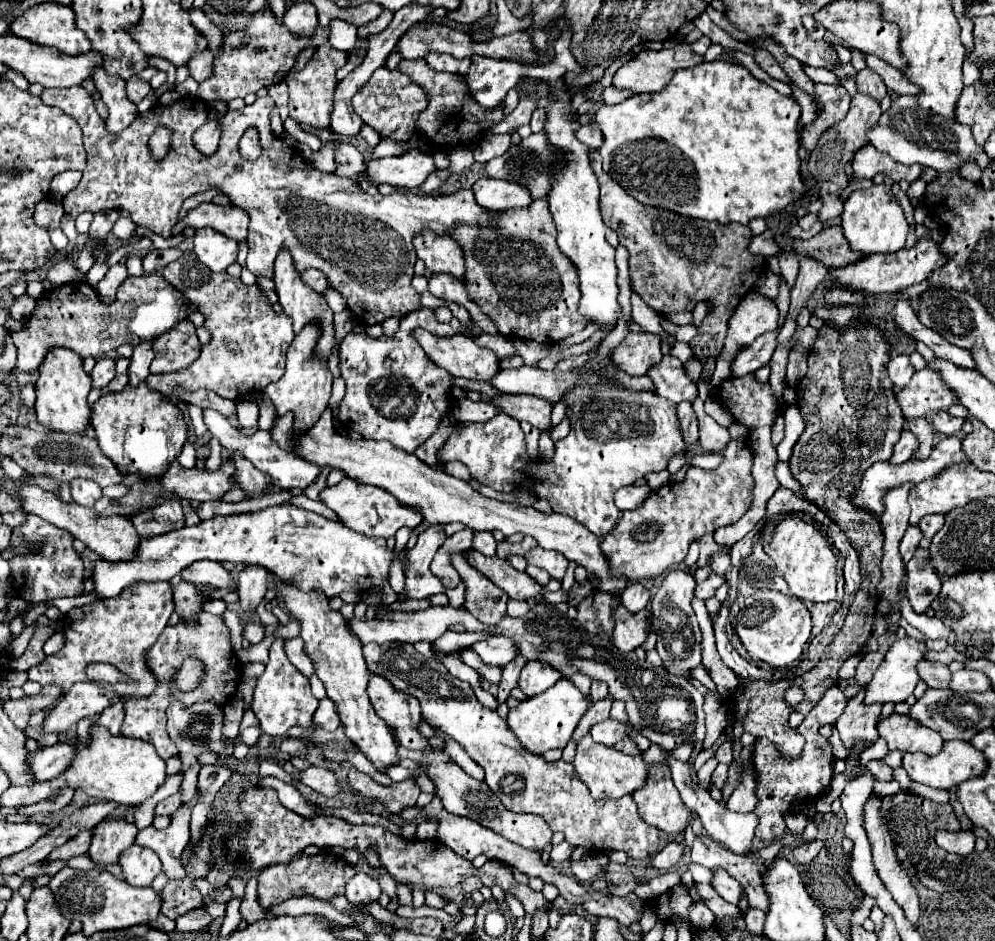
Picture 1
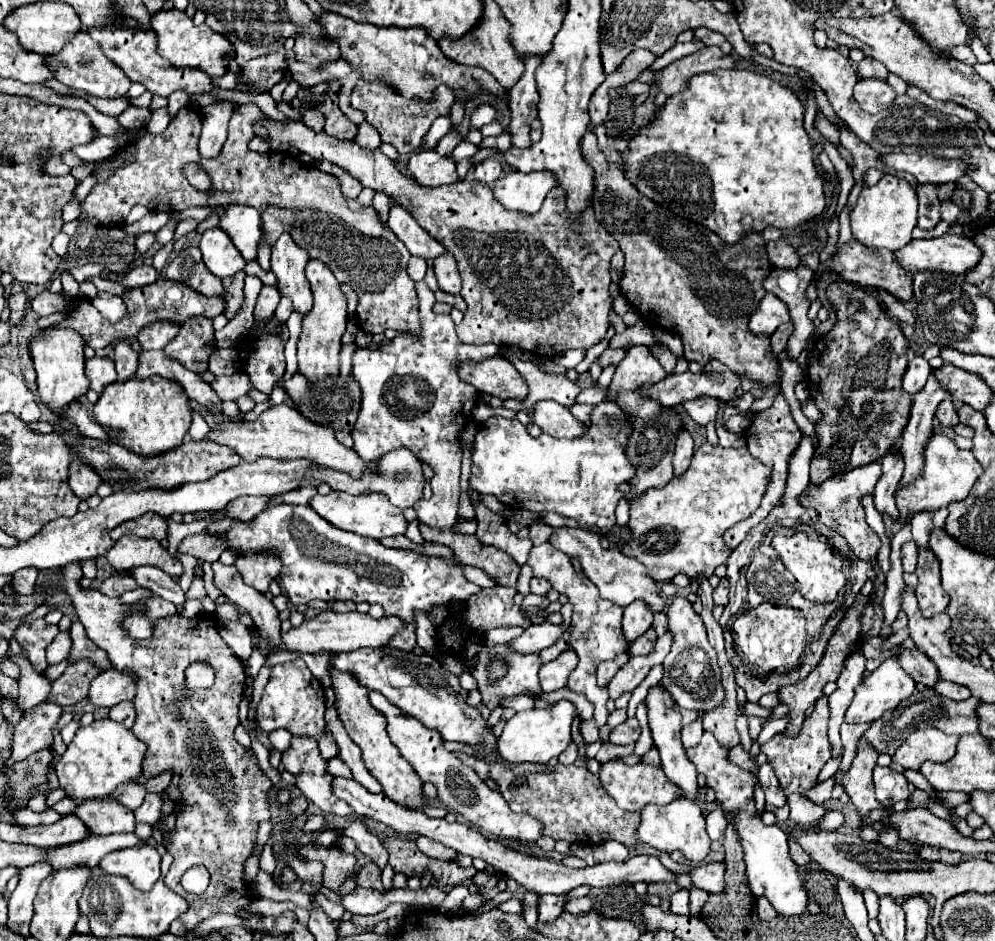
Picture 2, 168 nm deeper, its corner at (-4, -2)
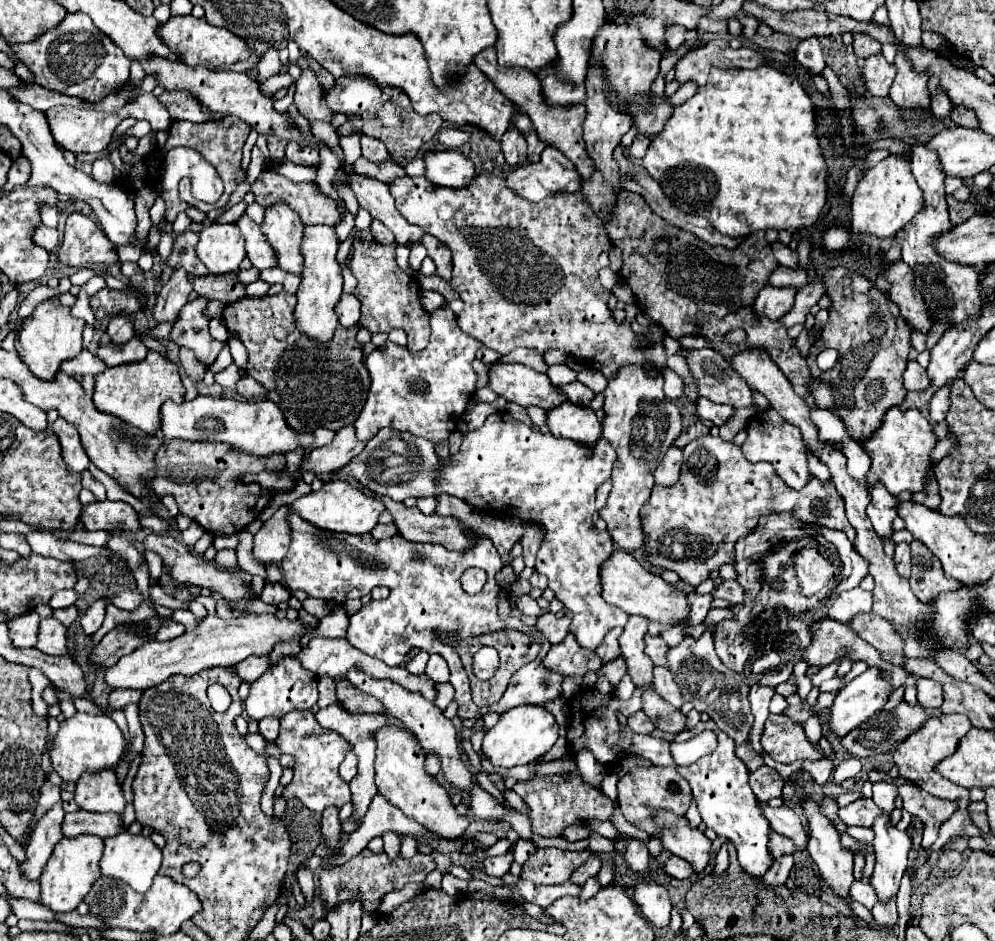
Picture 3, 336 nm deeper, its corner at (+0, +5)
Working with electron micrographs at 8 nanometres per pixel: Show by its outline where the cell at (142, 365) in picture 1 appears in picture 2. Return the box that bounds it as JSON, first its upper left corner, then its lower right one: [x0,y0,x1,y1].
[137,322,179,352]

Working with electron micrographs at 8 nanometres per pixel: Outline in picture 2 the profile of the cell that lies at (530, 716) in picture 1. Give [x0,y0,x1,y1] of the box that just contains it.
[499,700,577,764]

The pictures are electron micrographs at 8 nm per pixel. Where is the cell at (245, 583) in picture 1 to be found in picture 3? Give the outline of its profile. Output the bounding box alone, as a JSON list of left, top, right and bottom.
[253,505,291,565]

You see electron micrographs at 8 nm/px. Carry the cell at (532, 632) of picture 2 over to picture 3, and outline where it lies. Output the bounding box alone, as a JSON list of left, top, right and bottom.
[537,613,571,643]

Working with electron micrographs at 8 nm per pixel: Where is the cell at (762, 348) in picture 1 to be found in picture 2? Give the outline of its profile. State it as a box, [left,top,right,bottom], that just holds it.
[771,322,793,356]

